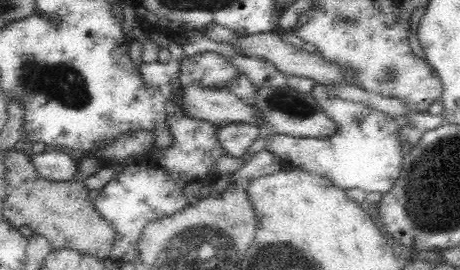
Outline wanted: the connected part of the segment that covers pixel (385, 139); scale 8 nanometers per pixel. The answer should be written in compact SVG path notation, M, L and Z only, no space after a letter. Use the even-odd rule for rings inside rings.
M315 83L310 95L330 117L338 130L326 138L295 137L286 134L266 135L265 150L279 161L288 160L306 172L329 178L344 189L361 188L365 193L386 195L394 186L403 160L402 144L396 117L380 112L362 102L337 97L328 86Z

